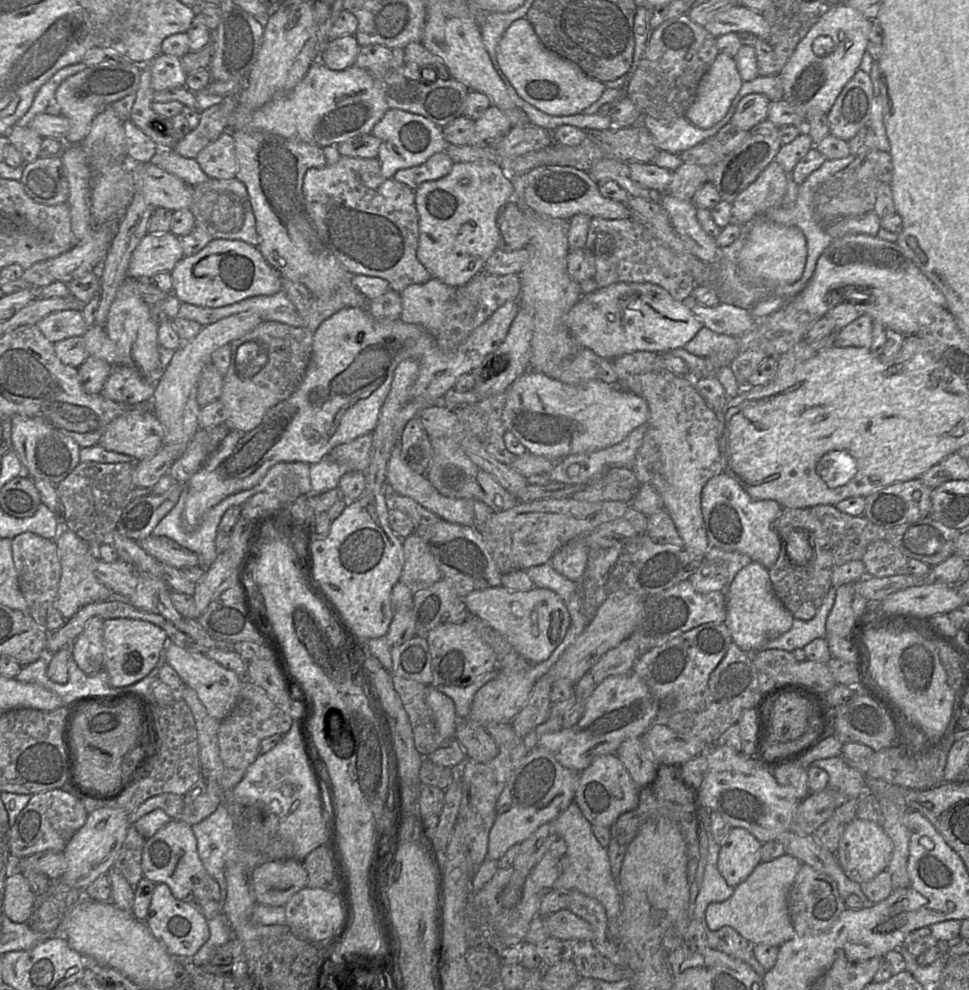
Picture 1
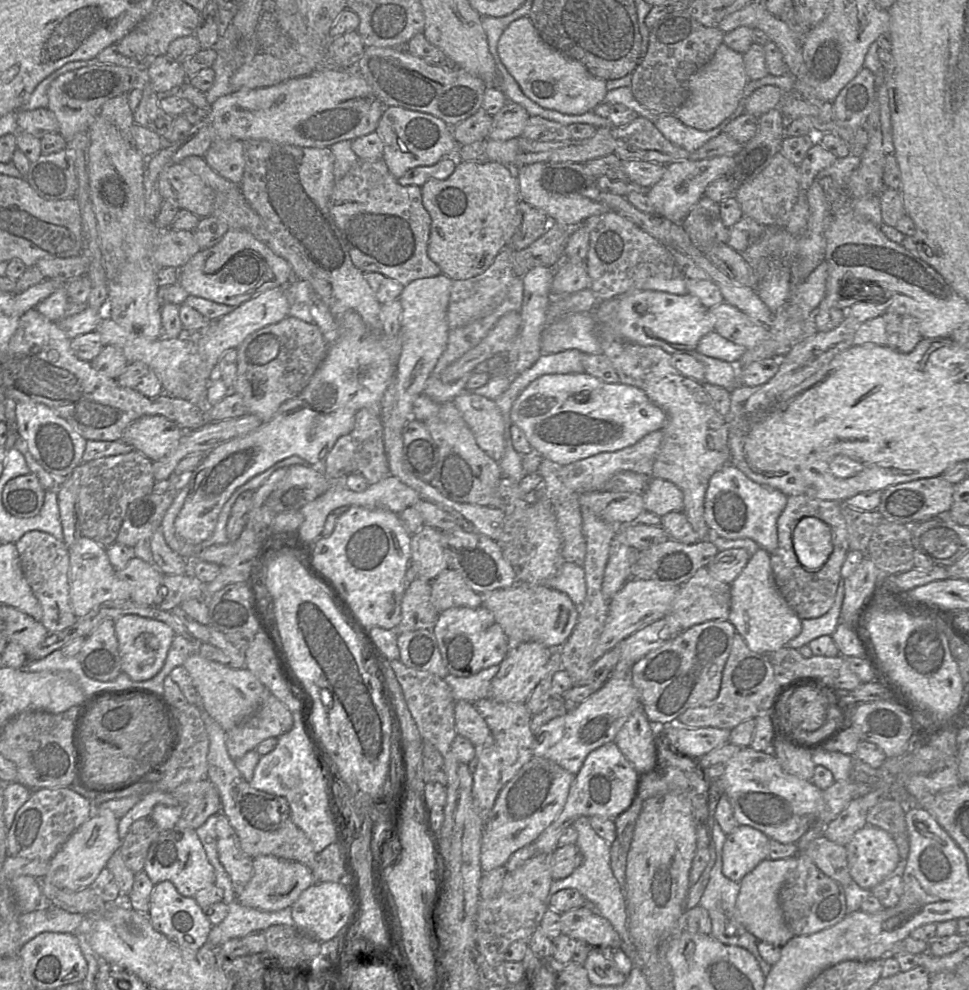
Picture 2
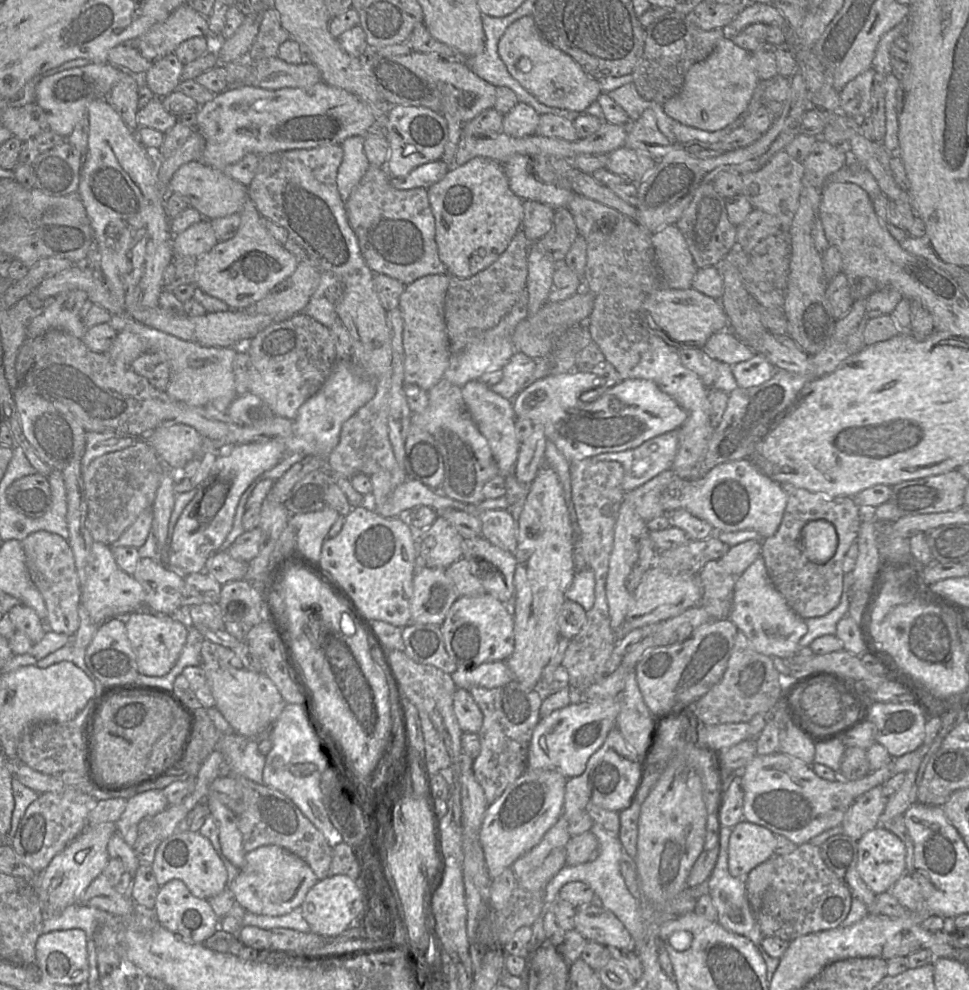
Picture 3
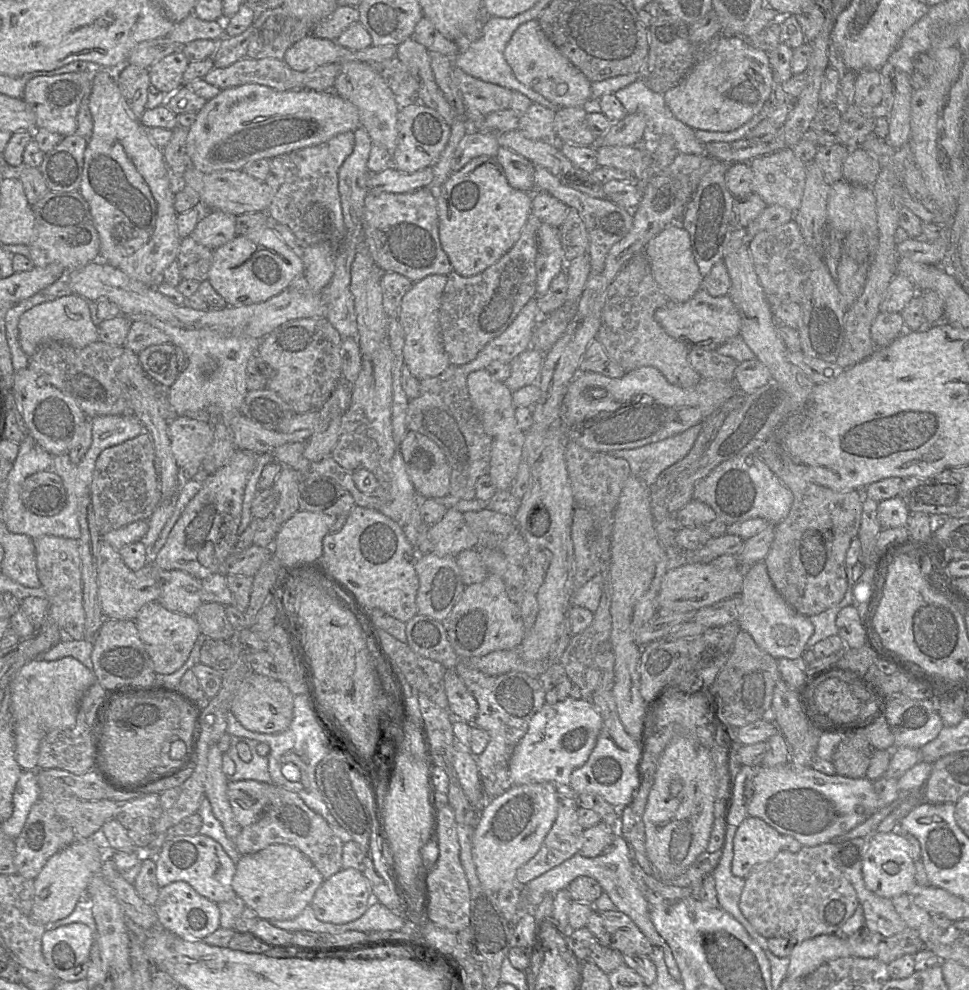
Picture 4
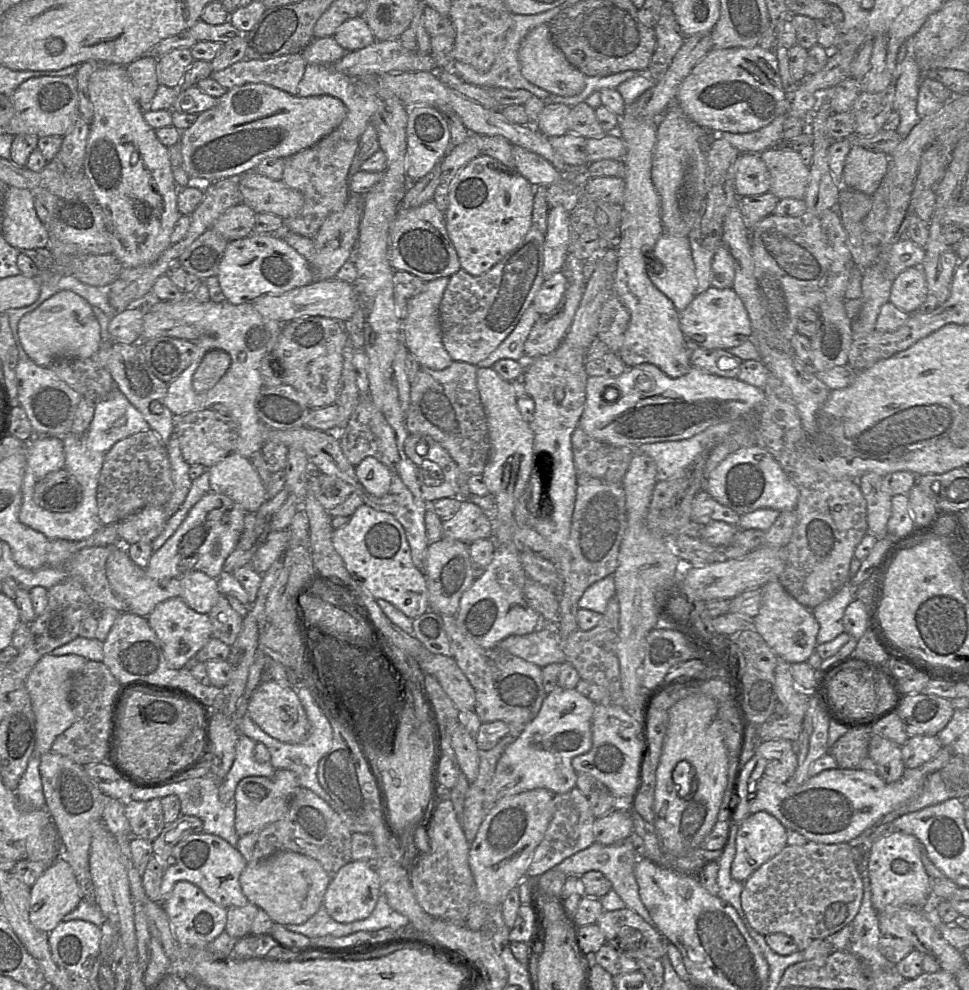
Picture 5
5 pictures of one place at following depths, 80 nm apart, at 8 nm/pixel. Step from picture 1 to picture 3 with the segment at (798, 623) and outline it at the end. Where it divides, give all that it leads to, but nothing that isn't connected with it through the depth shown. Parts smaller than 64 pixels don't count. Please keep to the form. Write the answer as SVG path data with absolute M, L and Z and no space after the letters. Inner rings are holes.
M851 571L844 574L843 592L839 604L824 616L805 619L808 631L798 643L799 649L808 647L818 637L836 634L837 623L848 614L852 583Z

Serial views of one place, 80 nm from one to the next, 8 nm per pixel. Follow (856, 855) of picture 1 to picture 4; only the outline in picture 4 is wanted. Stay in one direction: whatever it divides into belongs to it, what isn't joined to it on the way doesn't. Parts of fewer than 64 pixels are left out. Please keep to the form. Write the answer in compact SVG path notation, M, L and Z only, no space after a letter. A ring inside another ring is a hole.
M875 831L867 837L867 848L862 862L862 875L866 887L874 894L892 899L908 894L917 884L916 867L908 840L894 832Z

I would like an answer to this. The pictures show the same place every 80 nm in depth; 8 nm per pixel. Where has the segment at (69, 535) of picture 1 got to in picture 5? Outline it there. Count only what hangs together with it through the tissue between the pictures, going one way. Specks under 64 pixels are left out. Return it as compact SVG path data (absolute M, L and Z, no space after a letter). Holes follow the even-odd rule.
M125 548L112 552L105 563L106 576L115 597L122 602L120 613L131 613L147 617L161 602L180 595L180 579L156 580L148 577L145 570L135 565Z

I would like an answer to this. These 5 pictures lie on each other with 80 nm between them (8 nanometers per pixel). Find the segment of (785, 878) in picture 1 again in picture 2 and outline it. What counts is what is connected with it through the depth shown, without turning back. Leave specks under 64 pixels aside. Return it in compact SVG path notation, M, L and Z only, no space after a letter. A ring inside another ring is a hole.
M796 856L777 860L765 859L741 879L740 891L736 900L739 922L757 940L782 947L795 936L784 919L783 911L779 904L779 893L787 876L796 865Z

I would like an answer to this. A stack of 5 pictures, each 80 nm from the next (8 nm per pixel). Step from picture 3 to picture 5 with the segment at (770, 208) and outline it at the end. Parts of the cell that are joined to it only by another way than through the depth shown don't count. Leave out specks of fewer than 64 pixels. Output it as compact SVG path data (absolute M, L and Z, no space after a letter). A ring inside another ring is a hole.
M768 148L760 154L771 175L772 192L778 199L803 199L810 177L809 166L801 158L797 150L790 148Z

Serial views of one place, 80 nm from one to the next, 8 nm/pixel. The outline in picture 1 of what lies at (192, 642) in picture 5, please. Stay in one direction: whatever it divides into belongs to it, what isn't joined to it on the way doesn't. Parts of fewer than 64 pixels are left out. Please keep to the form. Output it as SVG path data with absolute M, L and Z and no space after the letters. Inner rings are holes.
M106 619L103 629L106 669L109 684L114 688L126 687L145 678L157 666L169 639L162 628L139 619Z

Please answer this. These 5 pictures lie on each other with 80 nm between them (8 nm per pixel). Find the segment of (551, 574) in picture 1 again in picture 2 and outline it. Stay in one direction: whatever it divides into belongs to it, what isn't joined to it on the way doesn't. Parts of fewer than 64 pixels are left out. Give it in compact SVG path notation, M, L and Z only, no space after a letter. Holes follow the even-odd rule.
M564 562L545 585L565 593L579 607L584 602L587 592L583 565Z

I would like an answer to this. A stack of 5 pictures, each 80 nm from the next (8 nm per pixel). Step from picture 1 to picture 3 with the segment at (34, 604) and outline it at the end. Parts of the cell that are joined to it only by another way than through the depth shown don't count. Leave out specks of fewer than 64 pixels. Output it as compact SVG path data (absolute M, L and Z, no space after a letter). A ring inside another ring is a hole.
M38 531L25 538L21 545L29 575L47 608L46 628L73 638L80 625L78 614L80 580L74 555L68 541L58 534Z

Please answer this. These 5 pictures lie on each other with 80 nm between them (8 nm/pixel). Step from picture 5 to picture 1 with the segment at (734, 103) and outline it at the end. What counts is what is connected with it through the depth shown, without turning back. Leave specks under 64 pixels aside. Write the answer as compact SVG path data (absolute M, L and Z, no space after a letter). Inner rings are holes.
M719 52L712 64L702 75L695 98L684 116L693 125L700 128L710 128L719 122L728 112L731 103L739 92L743 80L738 72L733 56Z

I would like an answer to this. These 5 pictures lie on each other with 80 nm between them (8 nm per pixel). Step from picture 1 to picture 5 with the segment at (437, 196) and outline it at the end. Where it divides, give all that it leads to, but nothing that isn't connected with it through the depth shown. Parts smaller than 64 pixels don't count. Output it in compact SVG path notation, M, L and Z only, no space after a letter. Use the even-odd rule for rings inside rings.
M480 154L464 166L453 179L446 209L446 227L458 254L461 269L473 276L483 275L513 251L532 225L536 188L516 170L511 170L491 156Z

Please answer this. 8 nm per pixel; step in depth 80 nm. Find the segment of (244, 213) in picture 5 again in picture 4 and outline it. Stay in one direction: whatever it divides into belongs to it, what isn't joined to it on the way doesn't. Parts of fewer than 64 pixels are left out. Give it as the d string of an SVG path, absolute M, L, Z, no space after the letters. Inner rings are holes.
M208 211L198 221L190 238L196 243L216 250L237 236L236 216L222 211Z

